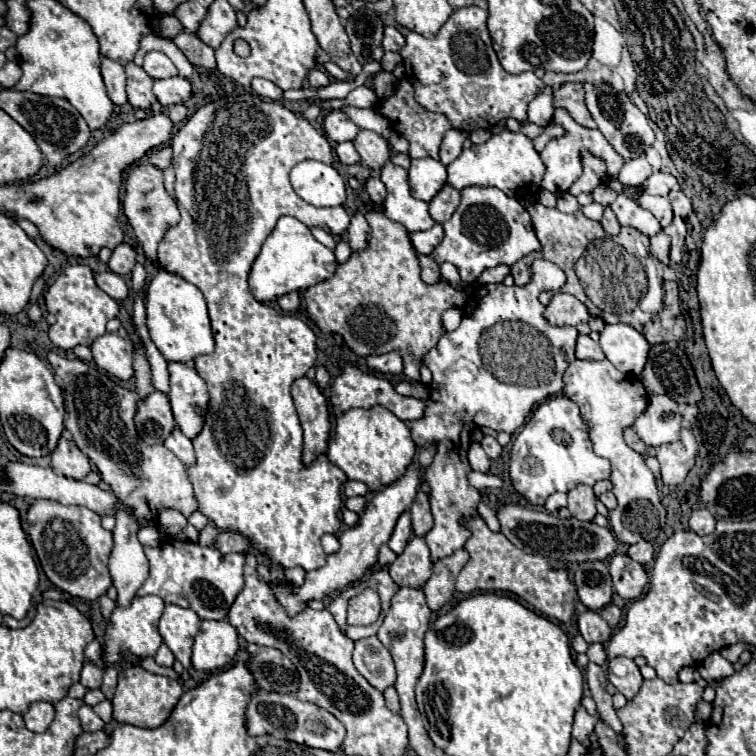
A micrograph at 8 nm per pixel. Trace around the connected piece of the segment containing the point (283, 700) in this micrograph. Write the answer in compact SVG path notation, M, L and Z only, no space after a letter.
M252 690L246 708L244 726L248 728L248 734L252 738L276 736L288 742L296 742L308 748L320 748L328 752L340 752L346 736L344 726L328 710L310 702L302 702L292 694L278 694L278 692L264 692L264 690Z

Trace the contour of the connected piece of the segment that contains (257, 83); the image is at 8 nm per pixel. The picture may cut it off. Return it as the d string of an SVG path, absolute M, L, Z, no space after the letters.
M260 78L252 80L252 90L254 90L258 96L262 96L262 98L276 100L276 102L284 102L284 92L282 92L276 84L272 84L270 80L260 80Z

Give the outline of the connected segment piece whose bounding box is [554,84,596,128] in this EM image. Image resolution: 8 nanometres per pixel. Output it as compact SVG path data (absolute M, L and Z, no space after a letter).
M562 84L558 90L554 90L554 106L562 106L570 112L570 116L588 128L596 128L596 122L592 120L586 104L584 104L584 88L582 84Z

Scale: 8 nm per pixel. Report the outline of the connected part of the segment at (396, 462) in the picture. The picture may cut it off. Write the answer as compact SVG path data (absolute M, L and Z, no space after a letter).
M382 406L370 410L348 410L342 414L334 426L334 440L326 450L326 458L344 470L348 480L366 484L370 492L378 492L398 480L414 460L414 454L416 444L410 436L410 428Z

